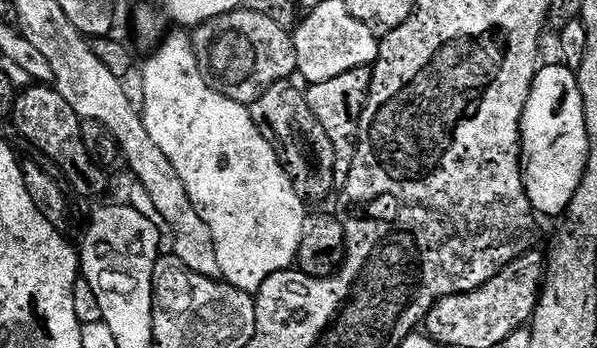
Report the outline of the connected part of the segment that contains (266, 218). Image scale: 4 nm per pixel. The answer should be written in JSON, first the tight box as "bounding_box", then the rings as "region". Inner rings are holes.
{"bounding_box":[142,34,306,293],"region":[[[187,34],[172,35],[167,39],[168,36],[155,48],[155,51],[157,50],[156,55],[150,56],[148,64],[144,67],[144,107],[142,103],[144,128],[146,133],[150,133],[150,141],[154,141],[154,145],[158,149],[162,149],[162,153],[178,173],[194,209],[198,209],[202,221],[206,221],[206,225],[214,237],[214,249],[218,257],[223,282],[229,283],[231,287],[236,287],[240,291],[255,293],[259,291],[262,281],[266,281],[266,277],[270,277],[279,271],[287,271],[295,264],[298,245],[302,245],[302,233],[304,232],[304,220],[306,218],[305,200],[300,198],[300,194],[294,189],[290,177],[284,172],[280,158],[276,155],[276,148],[270,145],[270,141],[266,141],[262,137],[258,125],[254,125],[251,110],[243,103],[230,101],[230,97],[218,93],[204,80],[204,75],[198,71],[196,66],[196,55],[192,52],[189,36]]]}

